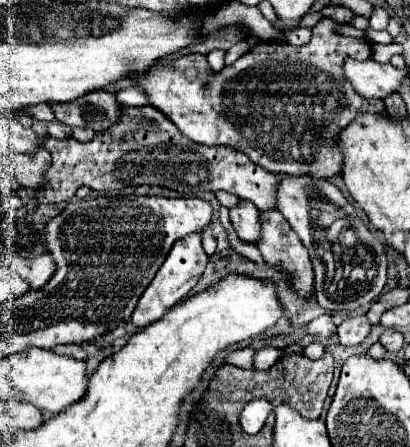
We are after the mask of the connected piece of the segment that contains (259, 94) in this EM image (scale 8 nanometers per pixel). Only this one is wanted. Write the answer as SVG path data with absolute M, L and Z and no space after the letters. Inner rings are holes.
M323 18L305 46L265 42L219 74L209 70L205 56L187 54L175 64L151 68L133 80L147 92L151 104L193 142L233 146L273 174L333 178L343 166L343 154L337 148L339 132L361 112L385 114L385 102L359 96L343 72L347 58L367 60L371 54L371 42L339 36L333 32L333 22ZM191 68L197 70L195 80L187 78Z

